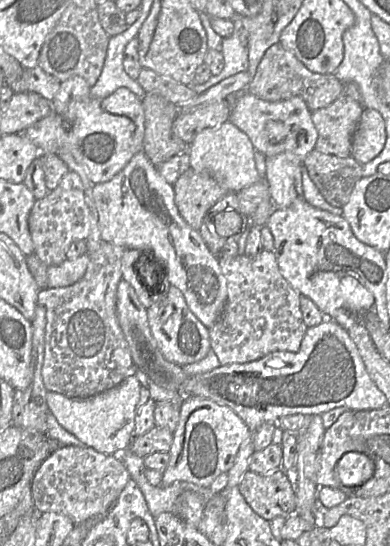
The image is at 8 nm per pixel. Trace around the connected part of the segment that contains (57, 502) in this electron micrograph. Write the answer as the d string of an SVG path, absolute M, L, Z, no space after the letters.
M61 445L37 468L31 492L38 513L62 513L76 525L104 515L129 480L129 472L120 456L101 453L90 447Z

